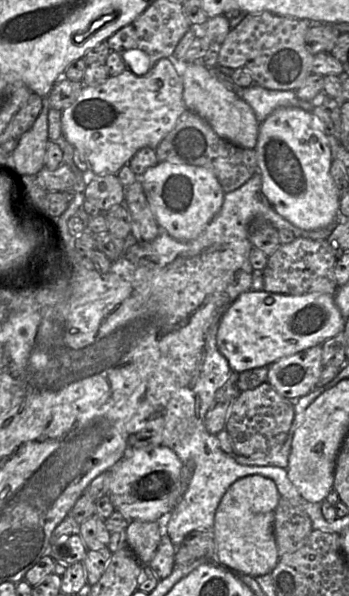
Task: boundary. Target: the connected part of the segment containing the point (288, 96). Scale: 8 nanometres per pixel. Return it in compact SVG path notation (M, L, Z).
M257 84L241 88L239 97L252 108L259 123L280 107L298 107L308 111L313 109L313 103L300 100L294 90L269 90Z

